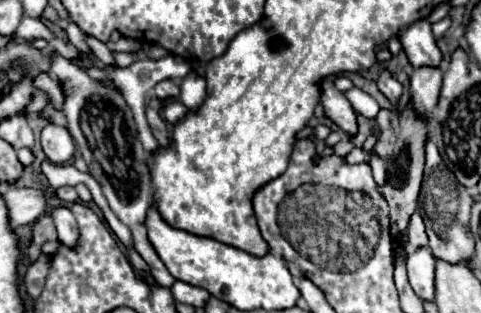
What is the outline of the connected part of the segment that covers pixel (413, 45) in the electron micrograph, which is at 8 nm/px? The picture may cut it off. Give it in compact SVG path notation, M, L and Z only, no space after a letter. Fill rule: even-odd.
M418 20L416 24L410 24L400 34L400 42L414 68L422 68L422 66L440 68L442 66L442 52L436 46L428 20Z

